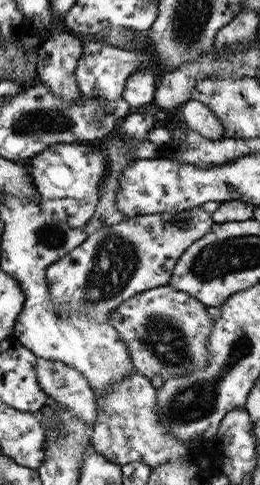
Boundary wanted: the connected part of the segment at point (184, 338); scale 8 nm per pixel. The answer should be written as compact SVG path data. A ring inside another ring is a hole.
M172 285L139 292L118 305L106 323L110 331L118 332L128 348L134 371L148 376L160 375L163 381L200 371L210 363L208 339L214 327L207 306Z

